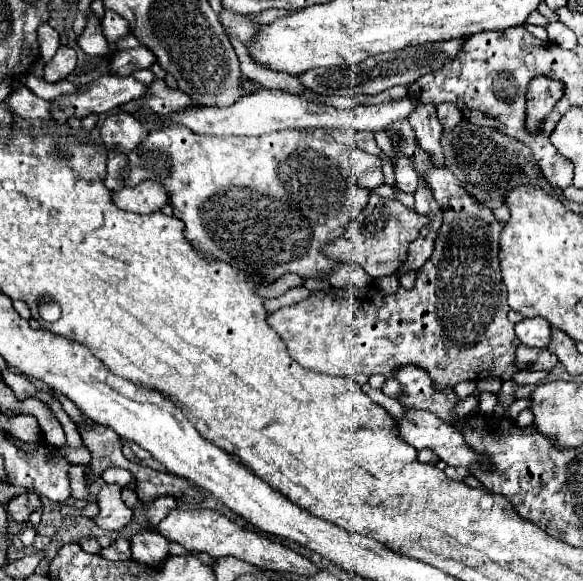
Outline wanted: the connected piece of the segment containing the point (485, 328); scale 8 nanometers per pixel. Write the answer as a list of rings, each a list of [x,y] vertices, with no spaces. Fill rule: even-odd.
[[[409,120],[395,122],[393,126],[387,126],[389,138],[399,138],[399,152],[407,154],[409,160],[415,166],[415,172],[423,182],[431,188],[433,198],[437,200],[441,212],[443,212],[443,226],[439,230],[435,250],[429,256],[429,260],[417,270],[417,280],[411,290],[405,290],[399,286],[395,294],[385,294],[377,288],[375,282],[361,288],[329,288],[311,292],[309,298],[293,304],[283,306],[269,314],[267,322],[269,326],[283,338],[287,344],[287,350],[291,358],[295,358],[301,366],[333,374],[333,376],[345,376],[353,378],[355,374],[383,374],[383,394],[391,398],[401,396],[401,384],[397,378],[393,378],[393,370],[413,364],[429,374],[429,378],[435,382],[437,390],[453,388],[459,382],[465,380],[481,380],[487,376],[499,378],[501,382],[511,380],[511,376],[517,372],[513,366],[517,336],[513,330],[513,324],[507,318],[509,304],[507,304],[507,290],[501,278],[499,268],[499,234],[503,230],[503,224],[495,220],[493,212],[485,206],[481,206],[475,198],[471,198],[461,182],[453,176],[453,172],[443,166],[433,166],[431,154],[421,150],[417,146],[417,138],[413,134],[413,128],[409,126]]]

